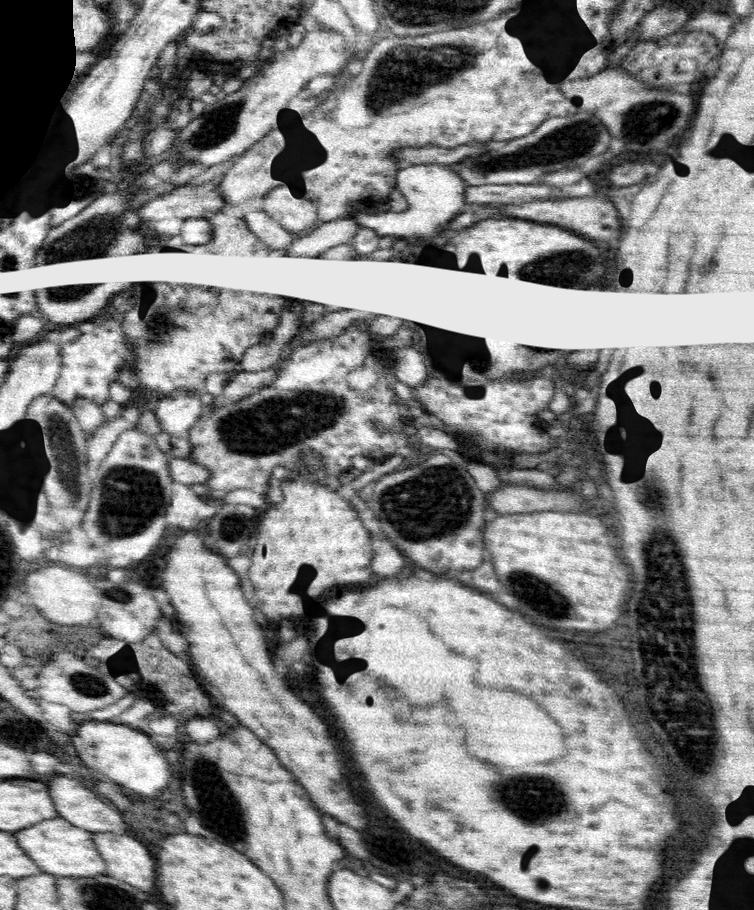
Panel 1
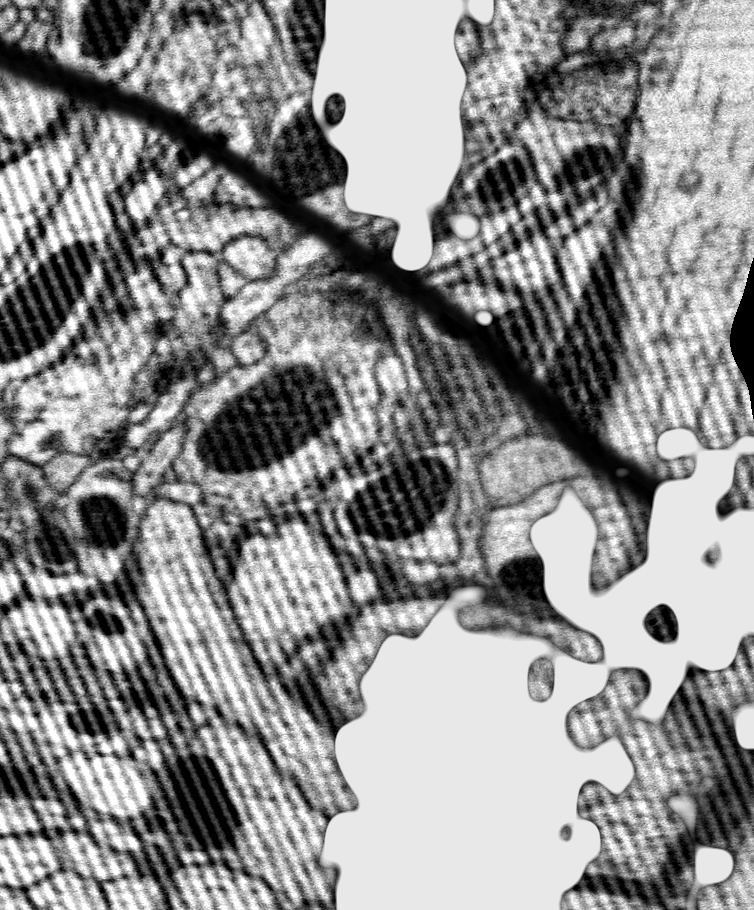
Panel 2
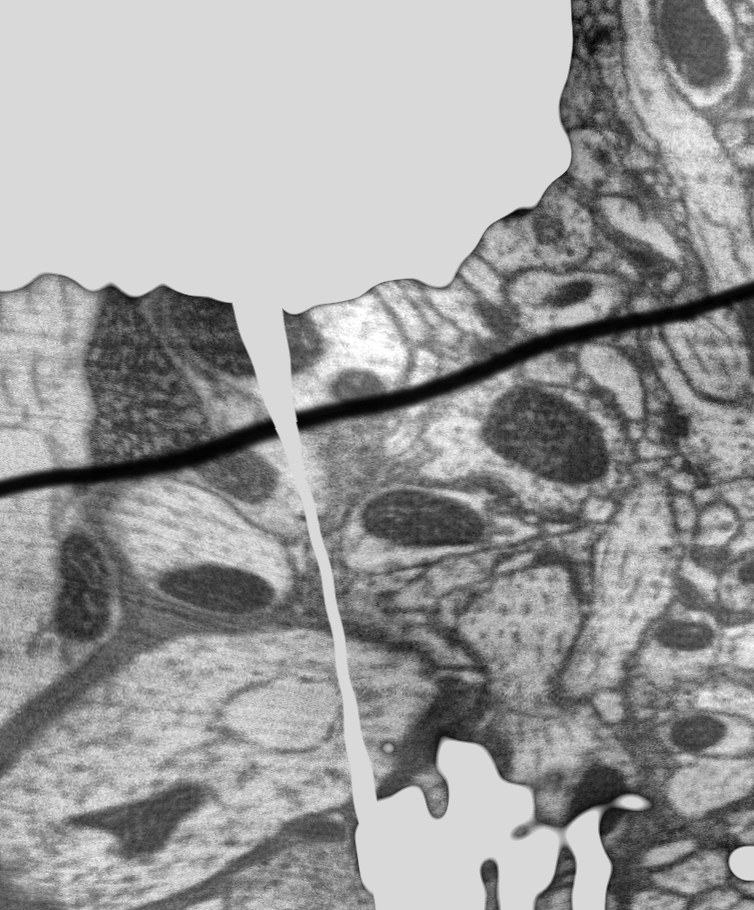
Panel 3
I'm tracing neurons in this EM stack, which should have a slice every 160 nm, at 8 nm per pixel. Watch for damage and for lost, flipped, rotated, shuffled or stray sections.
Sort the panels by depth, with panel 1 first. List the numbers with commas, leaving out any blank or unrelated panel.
1, 2, 3

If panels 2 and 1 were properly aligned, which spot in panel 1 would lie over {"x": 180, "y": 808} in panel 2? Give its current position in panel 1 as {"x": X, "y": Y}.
{"x": 185, "y": 781}

